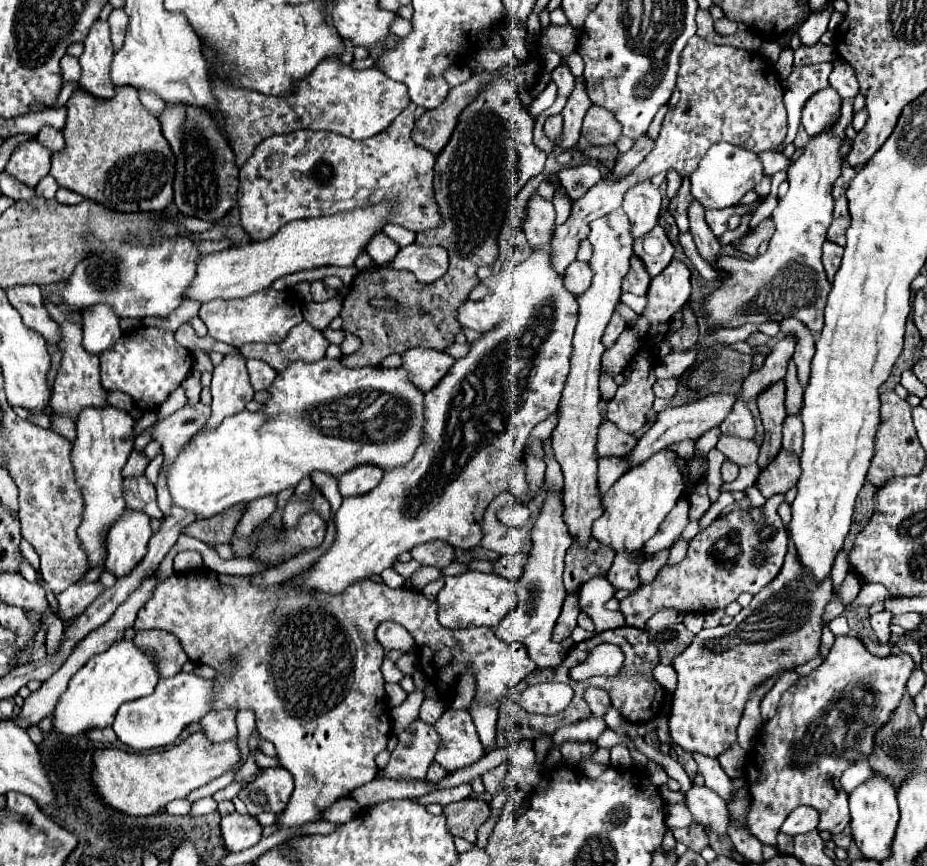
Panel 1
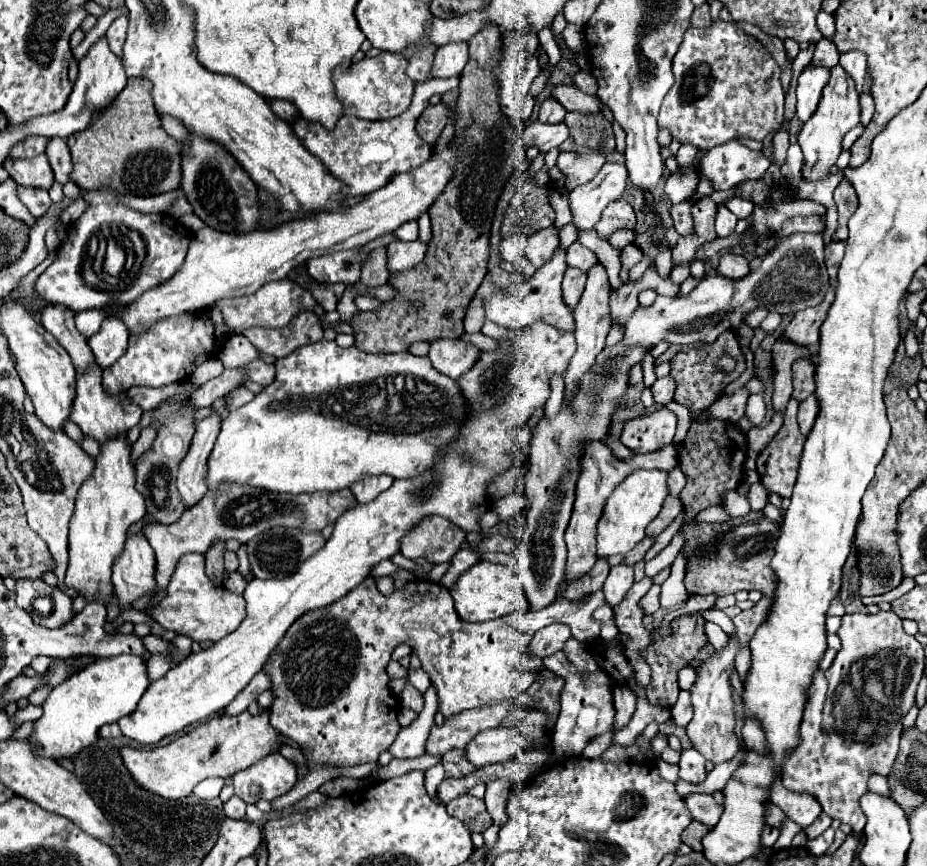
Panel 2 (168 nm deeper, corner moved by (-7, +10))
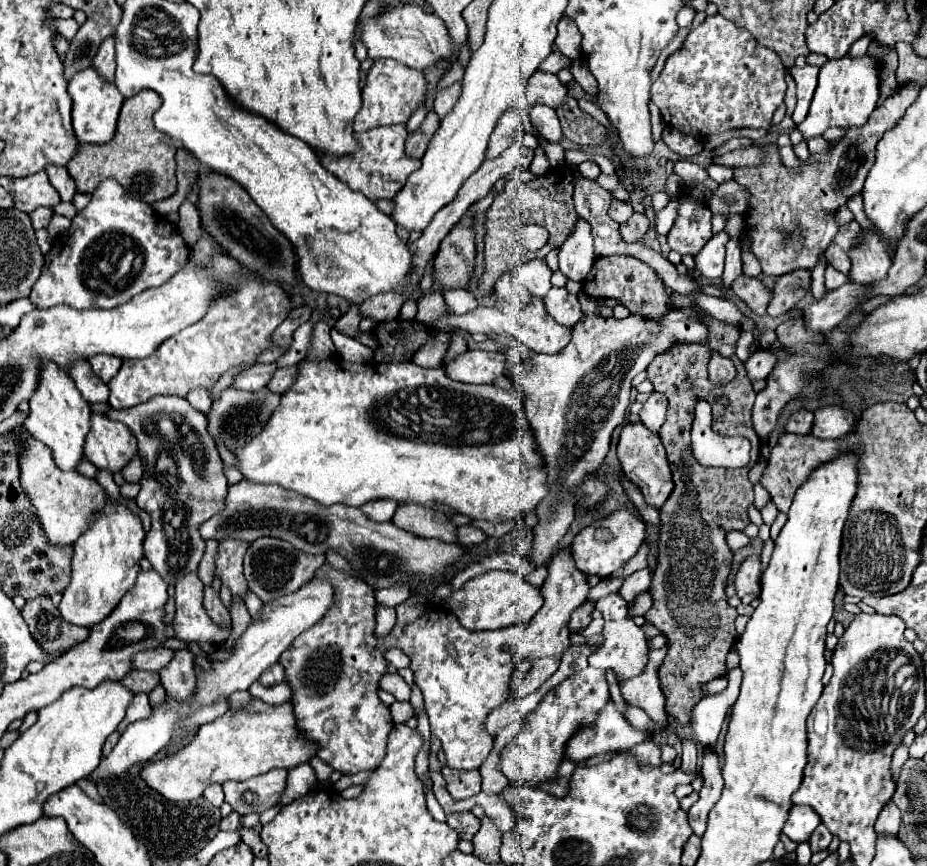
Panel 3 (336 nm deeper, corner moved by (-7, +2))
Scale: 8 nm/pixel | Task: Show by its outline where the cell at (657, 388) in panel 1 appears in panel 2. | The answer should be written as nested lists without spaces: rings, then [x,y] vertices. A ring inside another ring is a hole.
[[[662,377],[662,379],[656,379],[650,389],[652,389],[652,395],[654,395],[654,403],[656,405],[666,405],[674,397],[676,383],[674,383],[672,377]]]

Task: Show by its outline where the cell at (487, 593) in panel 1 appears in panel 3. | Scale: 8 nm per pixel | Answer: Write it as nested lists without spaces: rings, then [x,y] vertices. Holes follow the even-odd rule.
[[[486,571],[470,579],[462,589],[452,591],[452,595],[446,599],[446,605],[460,619],[460,625],[468,631],[486,631],[502,629],[516,623],[528,623],[542,607],[542,595],[540,589],[528,585],[518,573]]]

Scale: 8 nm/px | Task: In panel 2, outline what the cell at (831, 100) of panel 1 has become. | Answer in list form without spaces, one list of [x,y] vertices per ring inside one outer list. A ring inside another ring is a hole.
[[[812,63],[804,67],[804,71],[798,77],[798,107],[796,107],[796,117],[800,121],[810,119],[810,115],[816,111],[822,95],[822,87],[828,81],[828,69],[826,67],[814,67]]]

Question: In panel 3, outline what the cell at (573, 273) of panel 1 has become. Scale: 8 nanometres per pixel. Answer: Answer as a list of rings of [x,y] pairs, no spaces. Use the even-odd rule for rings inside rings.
[[[552,287],[548,291],[548,295],[544,297],[544,303],[546,303],[546,309],[550,311],[550,315],[562,325],[572,327],[580,319],[578,297],[568,293],[566,287]]]

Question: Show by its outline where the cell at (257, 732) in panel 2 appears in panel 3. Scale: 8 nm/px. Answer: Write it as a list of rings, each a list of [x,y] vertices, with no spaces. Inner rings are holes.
[[[254,699],[248,709],[238,711],[236,715],[226,711],[216,721],[202,725],[194,739],[180,751],[166,755],[160,761],[146,763],[140,769],[140,777],[170,801],[192,801],[202,797],[202,791],[212,783],[226,783],[230,779],[246,781],[272,769],[290,769],[308,761],[314,753],[316,745],[306,743],[296,735],[290,703],[272,707]]]

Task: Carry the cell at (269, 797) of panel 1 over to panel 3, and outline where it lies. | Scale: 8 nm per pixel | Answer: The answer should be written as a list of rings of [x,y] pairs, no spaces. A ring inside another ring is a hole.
[[[274,769],[248,781],[226,781],[224,795],[232,809],[240,815],[260,813],[274,807],[286,789],[286,769]]]

